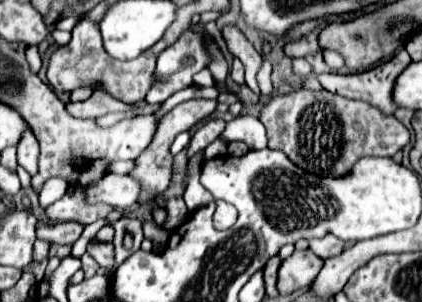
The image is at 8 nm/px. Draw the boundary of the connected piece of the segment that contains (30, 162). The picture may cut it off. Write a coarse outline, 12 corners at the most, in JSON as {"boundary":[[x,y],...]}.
{"boundary":[[29,132],[17,146],[17,160],[37,174],[39,142]]}

